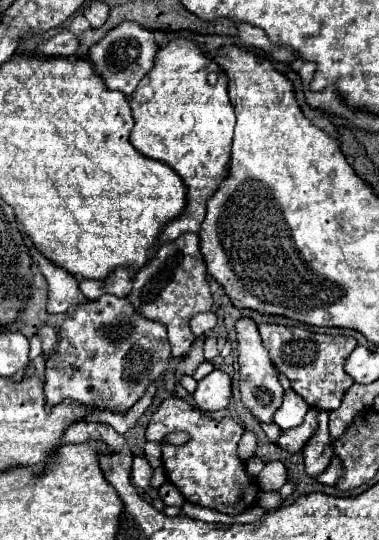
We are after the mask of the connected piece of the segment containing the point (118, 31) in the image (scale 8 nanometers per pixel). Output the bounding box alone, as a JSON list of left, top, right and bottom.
[90,22,156,96]

